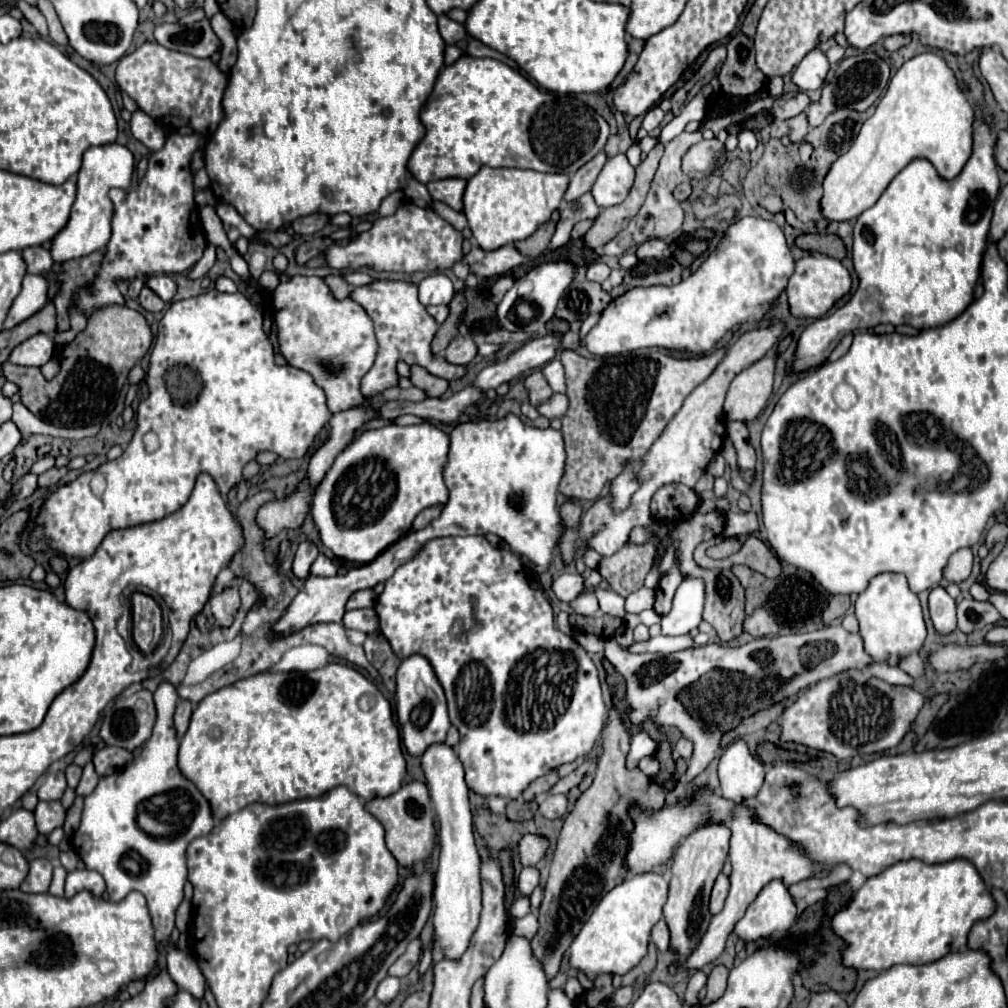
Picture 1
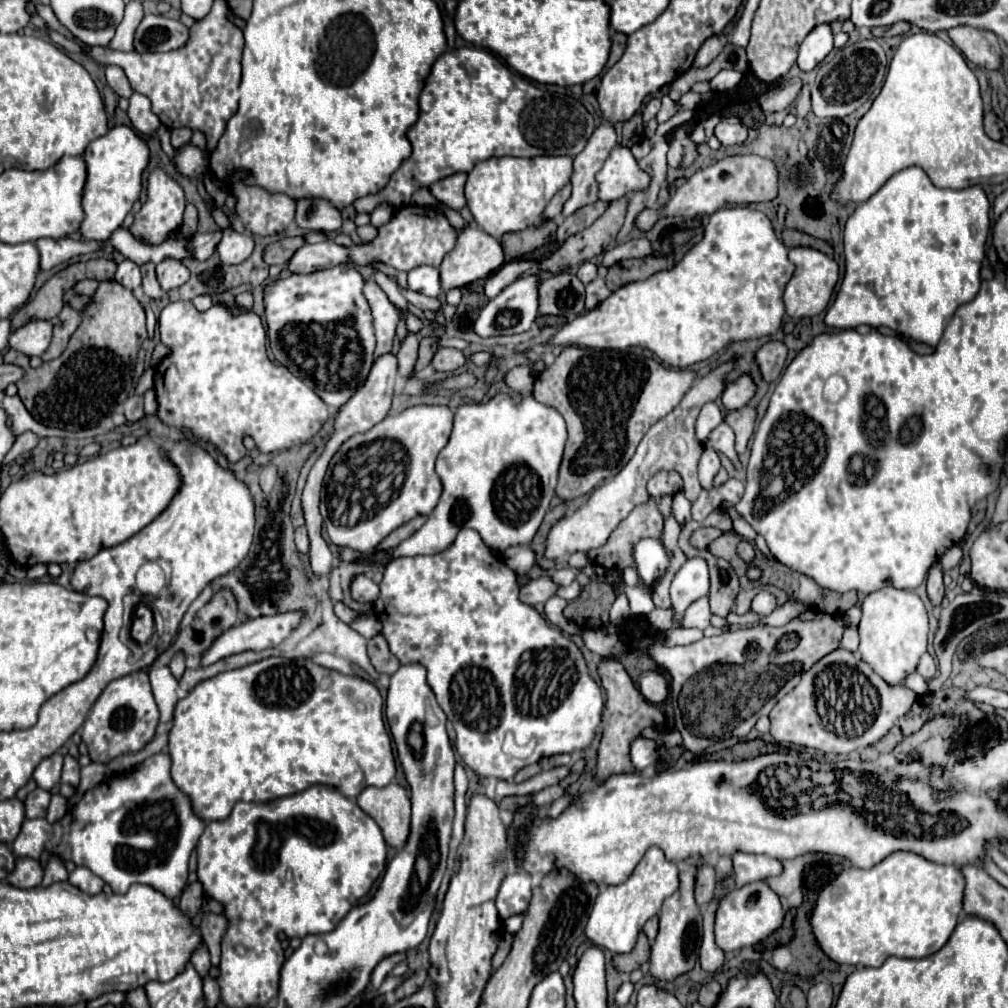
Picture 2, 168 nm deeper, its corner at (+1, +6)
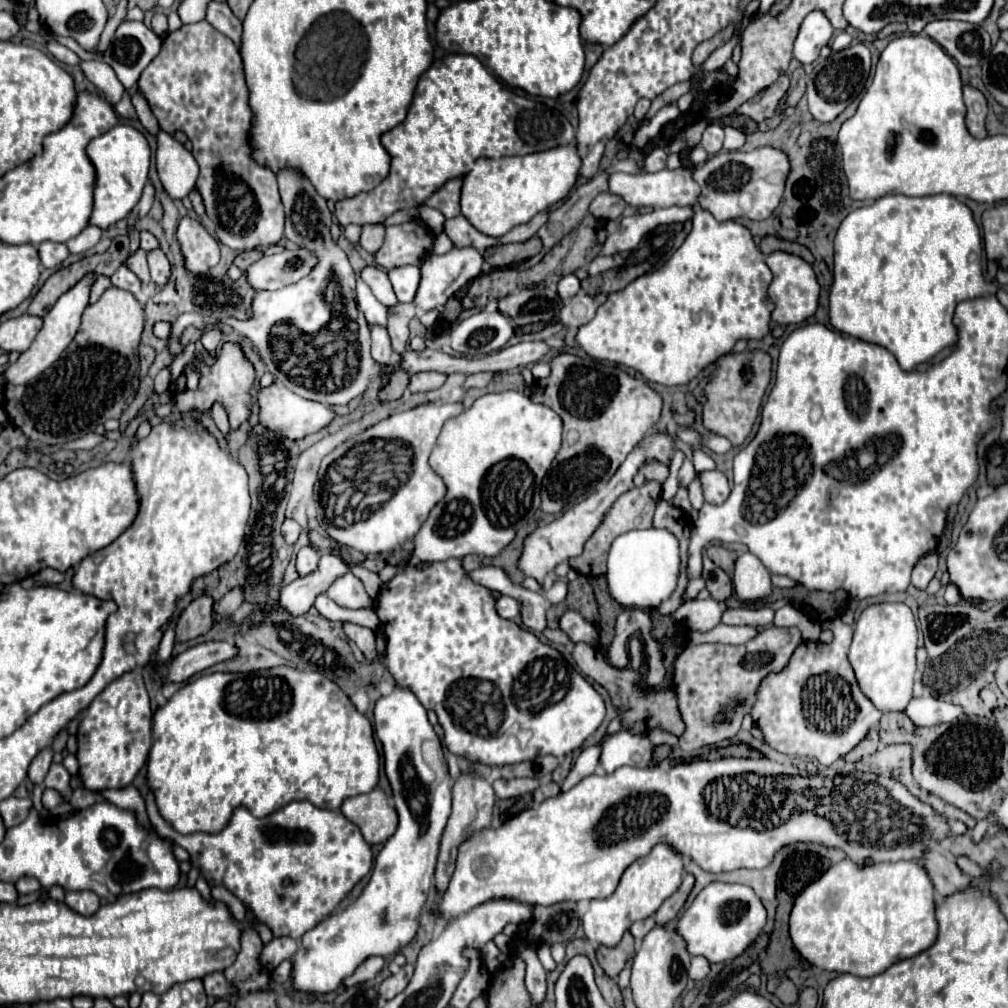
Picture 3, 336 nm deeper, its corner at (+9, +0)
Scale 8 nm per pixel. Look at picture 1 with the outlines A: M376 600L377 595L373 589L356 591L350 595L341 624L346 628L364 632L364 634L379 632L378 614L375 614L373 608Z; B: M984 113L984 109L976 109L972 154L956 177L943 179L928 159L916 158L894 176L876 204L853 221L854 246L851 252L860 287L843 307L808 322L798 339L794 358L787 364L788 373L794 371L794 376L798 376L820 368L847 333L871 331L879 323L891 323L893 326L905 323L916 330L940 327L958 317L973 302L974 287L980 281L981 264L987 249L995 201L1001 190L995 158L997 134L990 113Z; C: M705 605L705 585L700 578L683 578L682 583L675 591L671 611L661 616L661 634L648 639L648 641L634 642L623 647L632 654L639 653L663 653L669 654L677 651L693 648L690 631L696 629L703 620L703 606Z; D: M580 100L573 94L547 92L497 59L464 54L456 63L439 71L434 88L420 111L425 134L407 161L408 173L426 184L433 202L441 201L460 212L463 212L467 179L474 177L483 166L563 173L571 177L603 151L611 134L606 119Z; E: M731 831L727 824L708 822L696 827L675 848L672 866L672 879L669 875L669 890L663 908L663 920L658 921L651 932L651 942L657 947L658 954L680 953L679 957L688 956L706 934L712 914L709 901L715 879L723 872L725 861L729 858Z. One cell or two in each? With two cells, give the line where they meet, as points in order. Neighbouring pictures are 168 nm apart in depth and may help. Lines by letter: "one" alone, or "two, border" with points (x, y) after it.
A: two, border (372, 607), (367, 606), (345, 610)
B: one
C: two, border (660, 634), (674, 635), (688, 634)
D: two, border (466, 180), (464, 178), (449, 177), (432, 179), (426, 184)
E: two, border (664, 919), (670, 933), (671, 950)

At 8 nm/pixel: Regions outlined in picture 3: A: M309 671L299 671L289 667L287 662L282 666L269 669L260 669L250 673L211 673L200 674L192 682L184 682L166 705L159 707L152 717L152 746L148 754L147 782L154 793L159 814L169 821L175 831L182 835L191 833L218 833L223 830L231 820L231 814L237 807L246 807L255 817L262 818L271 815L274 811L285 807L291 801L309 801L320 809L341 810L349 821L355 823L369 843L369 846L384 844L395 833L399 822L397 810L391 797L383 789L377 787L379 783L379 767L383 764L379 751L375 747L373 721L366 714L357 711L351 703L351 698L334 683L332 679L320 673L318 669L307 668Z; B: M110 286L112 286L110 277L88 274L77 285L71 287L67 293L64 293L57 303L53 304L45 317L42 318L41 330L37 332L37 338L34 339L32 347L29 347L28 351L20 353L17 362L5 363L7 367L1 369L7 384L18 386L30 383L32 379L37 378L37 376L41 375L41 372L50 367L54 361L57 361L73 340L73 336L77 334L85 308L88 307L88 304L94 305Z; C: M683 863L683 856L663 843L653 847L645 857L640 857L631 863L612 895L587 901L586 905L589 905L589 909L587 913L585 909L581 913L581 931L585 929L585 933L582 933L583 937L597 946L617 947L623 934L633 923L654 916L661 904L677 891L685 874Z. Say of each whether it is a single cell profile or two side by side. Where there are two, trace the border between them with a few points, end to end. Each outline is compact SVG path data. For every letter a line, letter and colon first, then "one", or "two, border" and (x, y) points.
A: two, border (376, 787), (369, 792), (349, 796), (341, 804), (340, 809)
B: two, border (92, 274), (88, 287), (88, 303)
C: one

